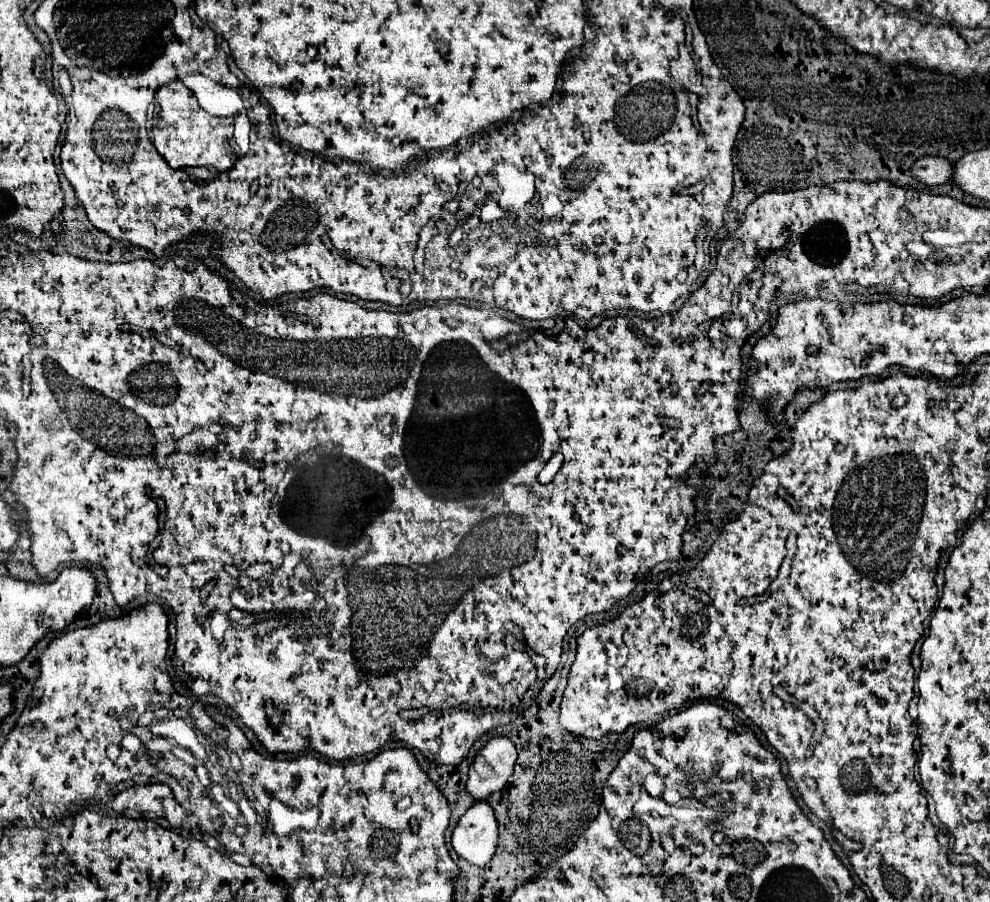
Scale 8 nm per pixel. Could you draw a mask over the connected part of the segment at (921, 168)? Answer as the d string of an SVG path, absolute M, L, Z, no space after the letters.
M924 157L912 167L912 175L926 185L942 185L952 179L954 163L946 157Z

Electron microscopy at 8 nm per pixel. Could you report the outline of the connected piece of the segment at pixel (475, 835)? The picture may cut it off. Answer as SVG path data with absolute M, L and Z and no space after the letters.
M478 801L460 817L452 833L452 847L470 865L484 867L492 859L496 843L498 823L494 819L494 811L486 801Z

